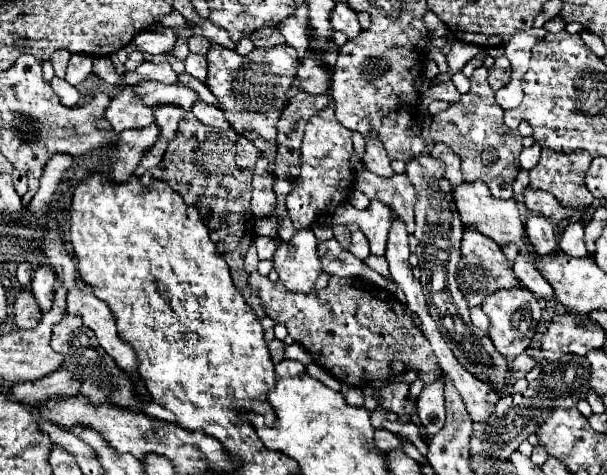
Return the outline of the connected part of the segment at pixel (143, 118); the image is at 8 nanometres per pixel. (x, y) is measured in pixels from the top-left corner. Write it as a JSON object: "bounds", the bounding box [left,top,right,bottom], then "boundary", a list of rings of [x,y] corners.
{"bounds":[105,88,153,132],"boundary":[[[131,88],[121,90],[117,96],[111,98],[109,108],[105,110],[105,118],[109,120],[111,128],[115,132],[121,130],[141,130],[153,124],[153,112],[149,106],[145,106]]]}

